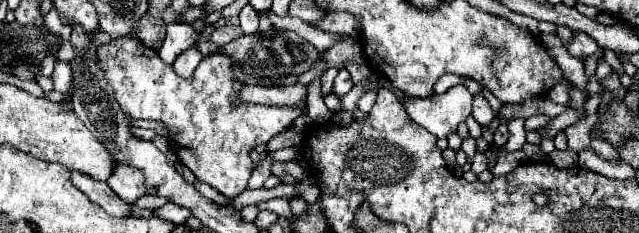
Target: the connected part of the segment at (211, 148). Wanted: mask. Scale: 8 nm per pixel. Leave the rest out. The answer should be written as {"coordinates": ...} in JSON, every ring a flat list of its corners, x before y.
{"coordinates":[[124,37,122,41,114,39,108,45,100,45,98,59,106,65,106,77,110,77,110,85,114,85,114,95,122,109,134,119,152,119,168,125,168,143,178,159,196,179,208,183,228,199,246,189,252,175,250,151,286,131,294,119,306,113,300,105,266,107,238,103,236,95,242,83,234,81,234,59,226,55,212,53,204,57,190,81,178,77,154,49,148,49,136,37]]}

